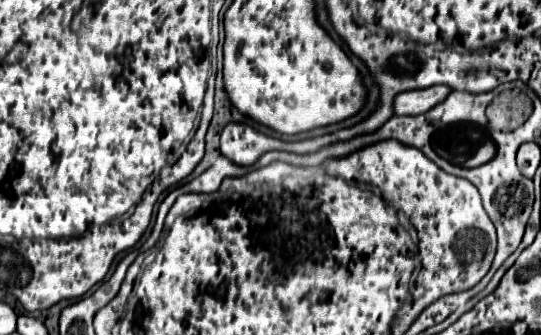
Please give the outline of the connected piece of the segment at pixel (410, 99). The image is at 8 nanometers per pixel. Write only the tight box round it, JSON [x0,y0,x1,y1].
[394,86,452,116]

